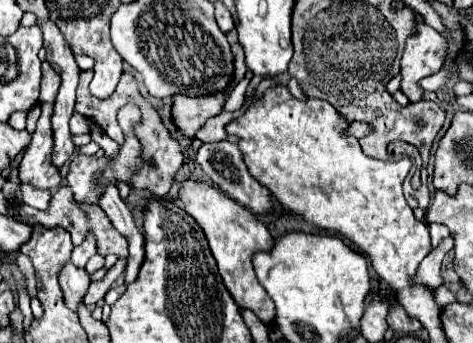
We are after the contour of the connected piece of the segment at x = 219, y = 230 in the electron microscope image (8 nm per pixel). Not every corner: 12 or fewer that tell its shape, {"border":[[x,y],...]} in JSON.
{"border":[[188,177],[178,201],[202,227],[240,307],[274,323],[252,253],[266,225],[220,189]]}

